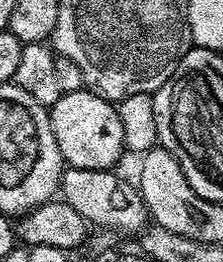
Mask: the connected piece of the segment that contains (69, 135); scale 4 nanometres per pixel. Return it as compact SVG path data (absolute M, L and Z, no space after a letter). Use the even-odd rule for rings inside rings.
M87 88L69 90L50 107L48 119L58 140L65 163L87 170L112 170L120 154L125 153L122 140L122 122L118 120L116 106L100 98Z

